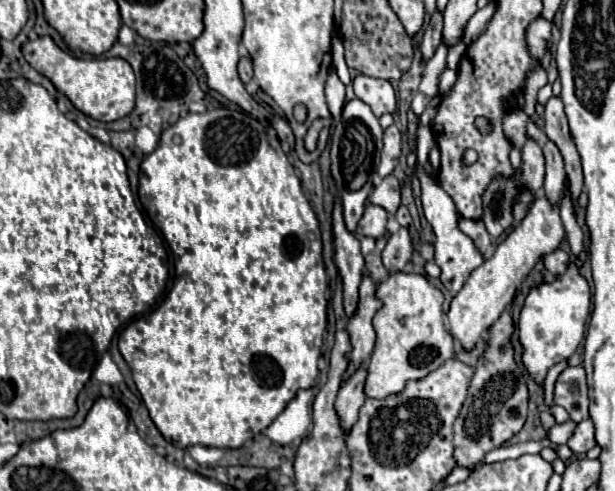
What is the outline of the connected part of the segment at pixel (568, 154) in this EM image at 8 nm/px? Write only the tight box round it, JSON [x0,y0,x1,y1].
[544,96,584,202]

